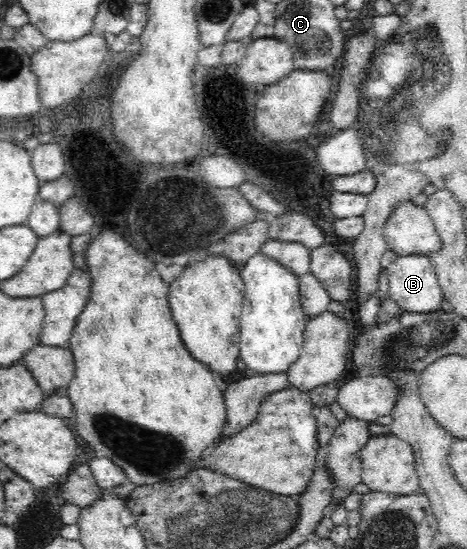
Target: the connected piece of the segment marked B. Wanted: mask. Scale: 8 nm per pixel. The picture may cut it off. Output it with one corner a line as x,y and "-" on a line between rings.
428,256
398,257
387,270
390,298
403,311
430,313
440,309
444,297

